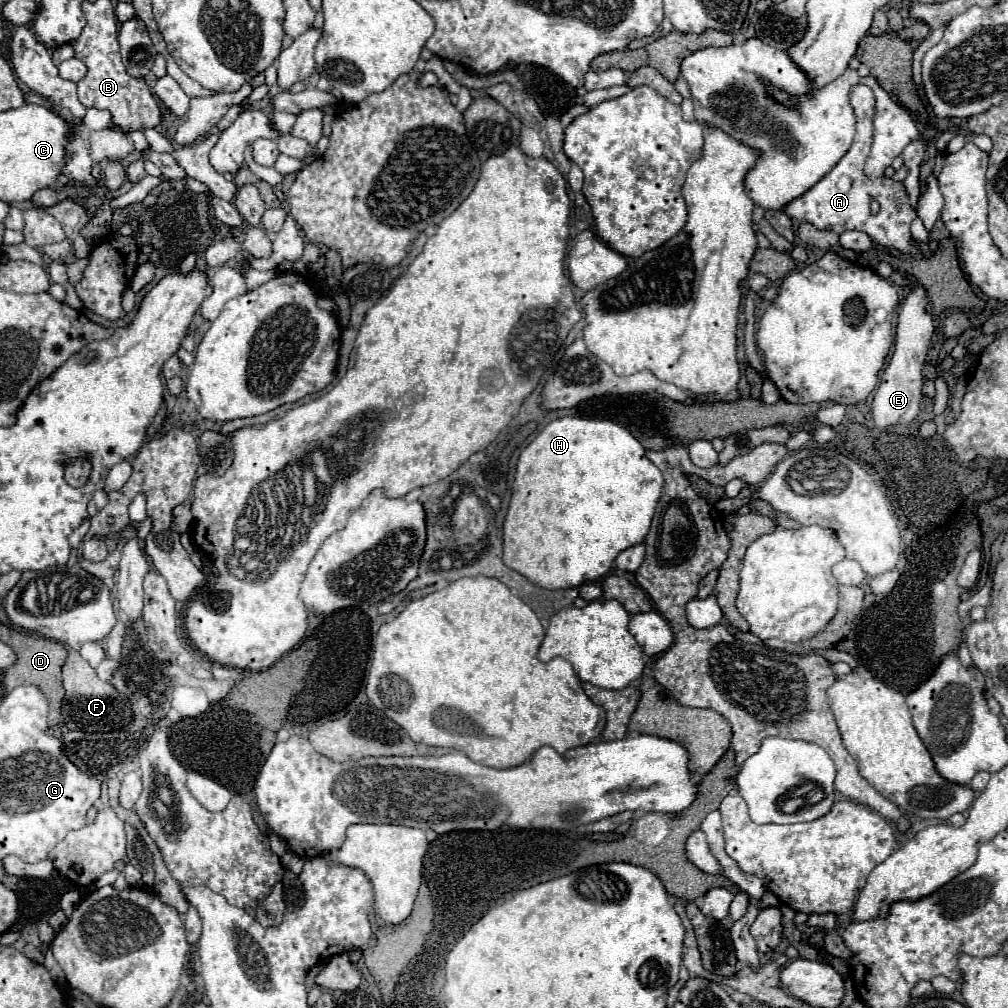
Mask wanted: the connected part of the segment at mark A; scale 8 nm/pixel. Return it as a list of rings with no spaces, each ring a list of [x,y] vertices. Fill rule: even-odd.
[[[856,84],[850,92],[850,102],[852,102],[854,114],[858,118],[852,148],[842,156],[842,160],[820,182],[816,182],[802,196],[788,202],[784,206],[784,212],[790,218],[810,222],[816,228],[834,230],[838,234],[842,234],[846,230],[860,230],[860,232],[866,232],[874,242],[878,242],[882,246],[890,246],[904,254],[912,254],[912,252],[916,252],[916,242],[910,234],[910,224],[916,218],[916,210],[912,206],[908,206],[908,194],[904,190],[904,184],[894,182],[892,178],[870,180],[864,174],[864,162],[870,154],[874,133],[874,94],[868,86]],[[870,200],[876,200],[880,204],[878,214],[870,214]]]

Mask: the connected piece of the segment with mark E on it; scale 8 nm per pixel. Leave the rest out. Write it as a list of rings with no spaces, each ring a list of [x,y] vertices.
[[[914,286],[910,296],[900,306],[898,314],[898,326],[896,326],[896,342],[894,342],[894,354],[890,358],[890,364],[886,366],[880,386],[872,400],[872,418],[876,428],[888,428],[894,424],[908,424],[912,422],[920,412],[920,398],[922,398],[922,366],[926,362],[928,344],[934,334],[934,320],[928,314],[928,296],[922,286]]]

